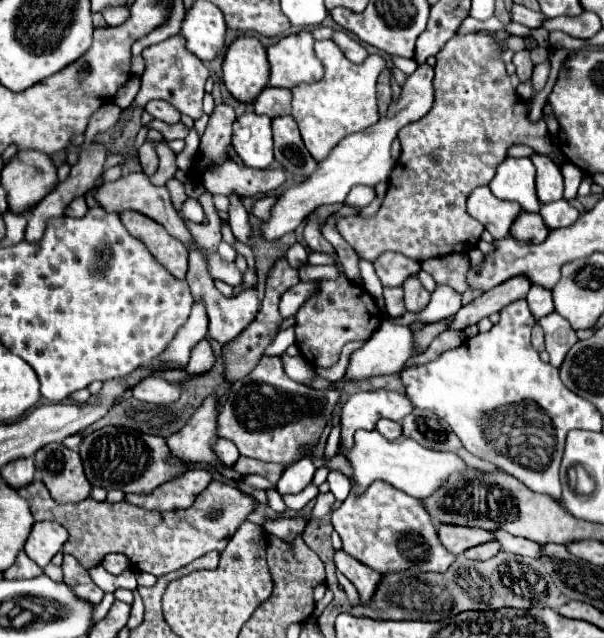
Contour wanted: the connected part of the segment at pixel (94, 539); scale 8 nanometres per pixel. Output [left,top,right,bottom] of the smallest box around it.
[19,478,255,576]

